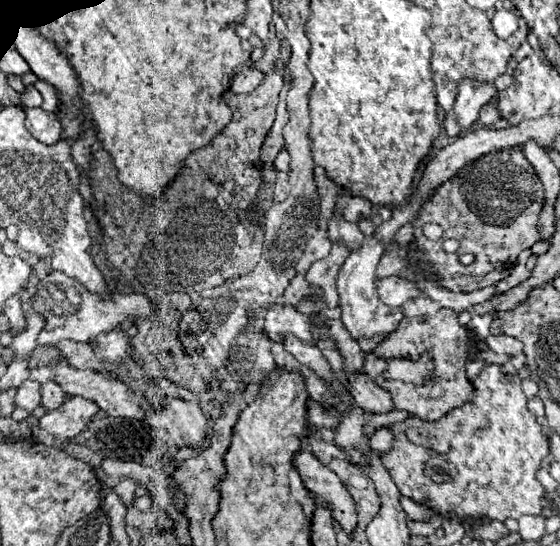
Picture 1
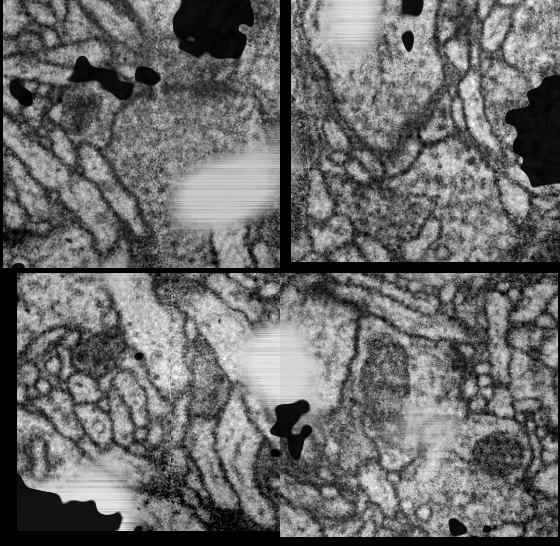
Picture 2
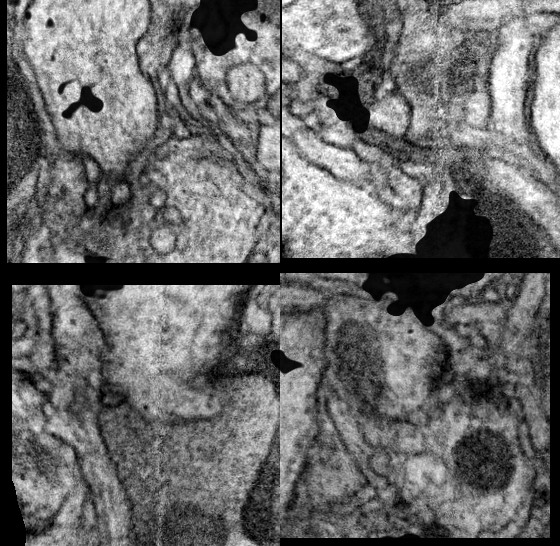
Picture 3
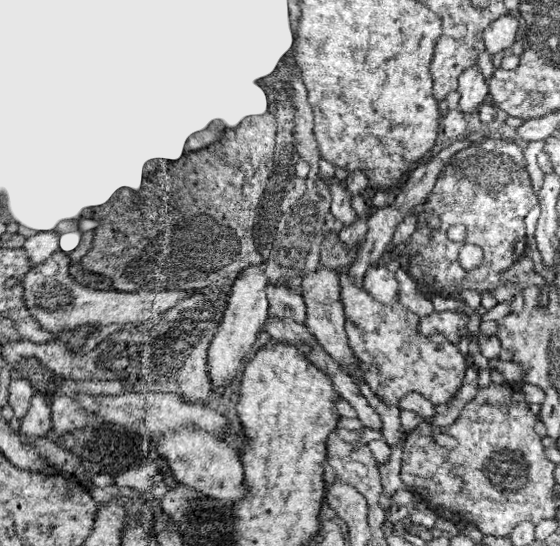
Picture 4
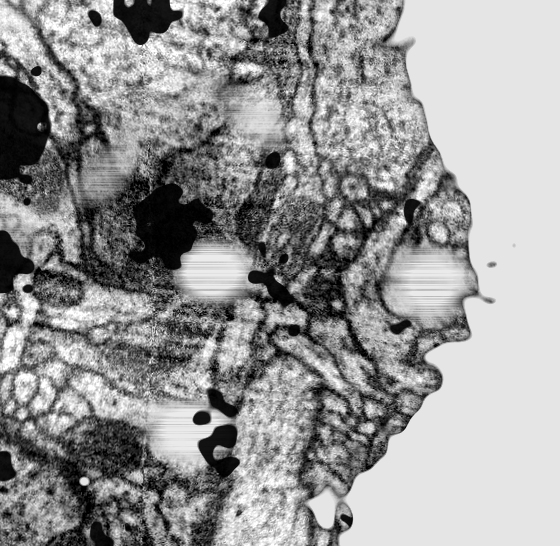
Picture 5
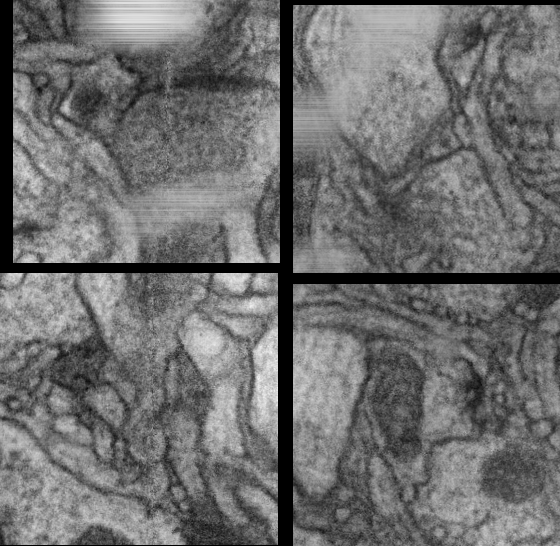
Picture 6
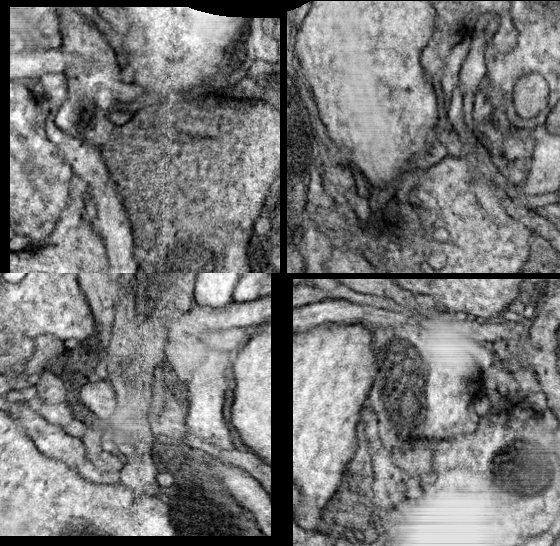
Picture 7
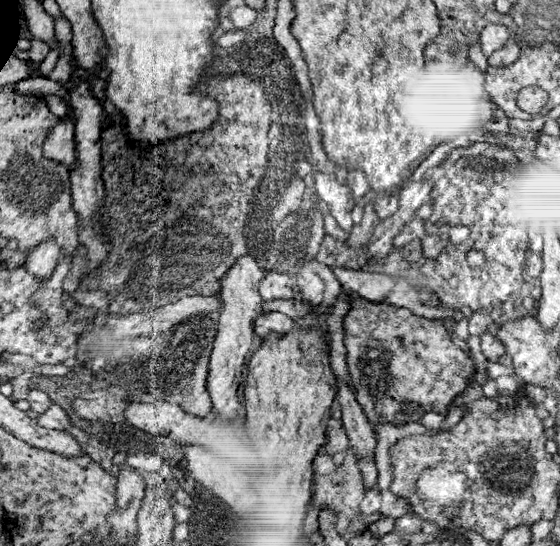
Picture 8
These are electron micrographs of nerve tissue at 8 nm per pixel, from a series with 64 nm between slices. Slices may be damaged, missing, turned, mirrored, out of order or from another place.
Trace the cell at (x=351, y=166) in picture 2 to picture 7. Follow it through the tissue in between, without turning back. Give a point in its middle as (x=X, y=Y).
(x=362, y=210)

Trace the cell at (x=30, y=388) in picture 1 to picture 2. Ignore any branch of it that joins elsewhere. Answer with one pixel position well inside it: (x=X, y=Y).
(x=83, y=388)

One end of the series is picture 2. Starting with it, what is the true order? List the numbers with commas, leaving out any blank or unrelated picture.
2, 6, 7, 3, 8, 4, 5, 1

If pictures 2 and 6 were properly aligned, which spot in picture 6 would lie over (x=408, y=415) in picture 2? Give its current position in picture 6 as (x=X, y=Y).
(x=422, y=436)

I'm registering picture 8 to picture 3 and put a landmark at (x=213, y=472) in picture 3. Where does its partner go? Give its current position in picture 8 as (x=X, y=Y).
(x=214, y=188)

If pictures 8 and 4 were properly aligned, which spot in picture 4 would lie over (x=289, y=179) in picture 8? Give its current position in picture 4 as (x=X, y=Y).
(x=294, y=180)

